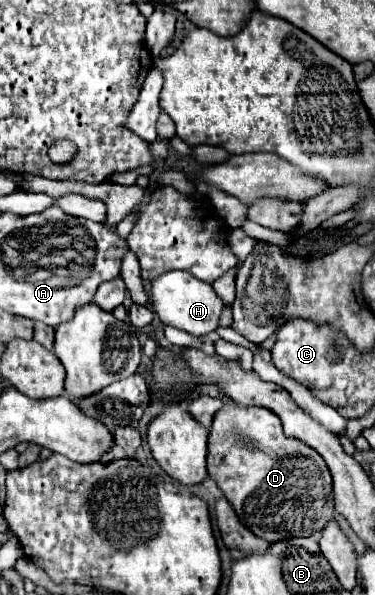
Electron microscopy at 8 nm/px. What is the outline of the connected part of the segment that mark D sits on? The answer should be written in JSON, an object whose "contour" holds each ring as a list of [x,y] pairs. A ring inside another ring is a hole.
{"contour":[[[225,403],[215,413],[215,421],[209,429],[207,441],[209,477],[217,481],[219,489],[233,505],[241,523],[257,537],[267,539],[269,543],[277,543],[291,537],[311,537],[319,533],[335,517],[333,483],[323,457],[317,455],[311,447],[307,447],[307,443],[285,437],[279,417],[275,417],[265,407]]]}

